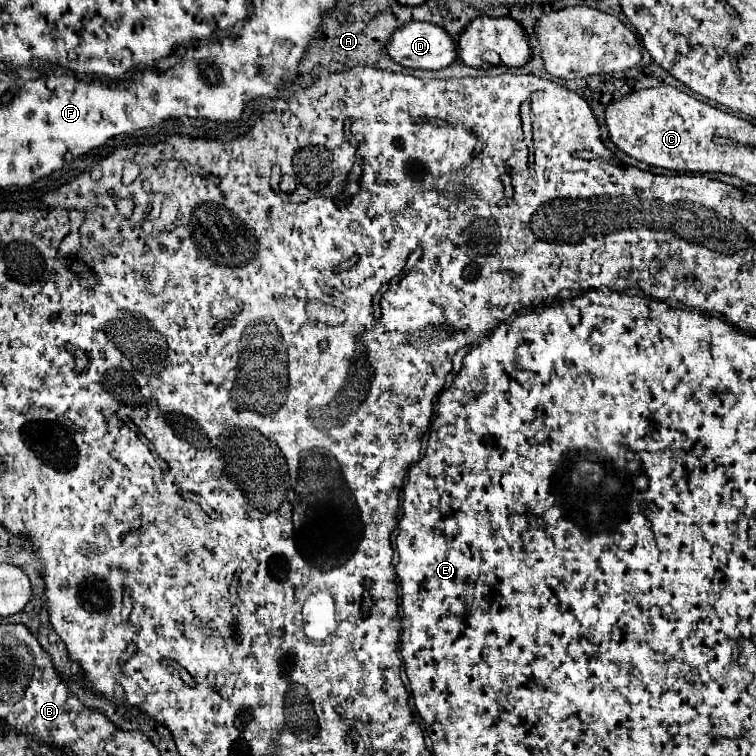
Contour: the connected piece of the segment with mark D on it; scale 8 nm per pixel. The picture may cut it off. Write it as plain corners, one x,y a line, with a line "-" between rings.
408,22
400,26
400,30
396,30
388,38
384,50
396,64
408,66
408,68
420,68
420,70
440,70
458,60
456,40
448,32
444,32
444,28
428,22

